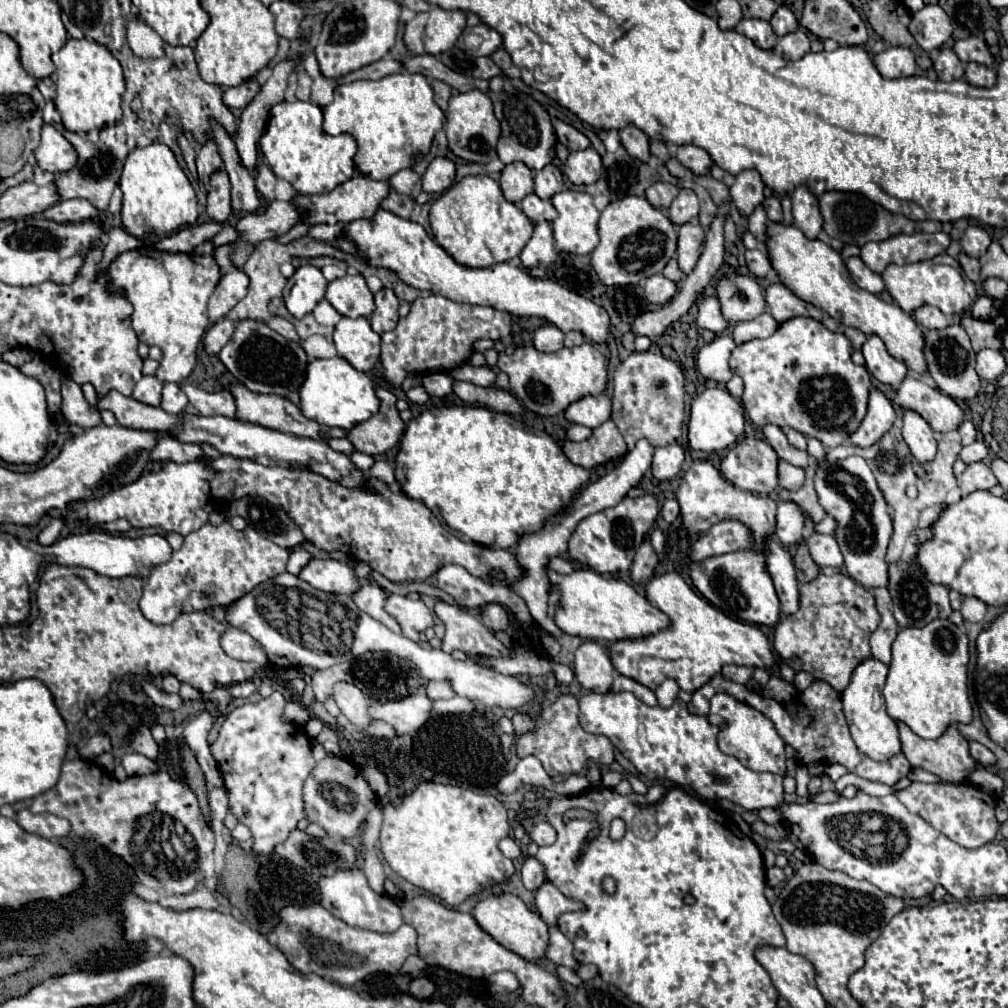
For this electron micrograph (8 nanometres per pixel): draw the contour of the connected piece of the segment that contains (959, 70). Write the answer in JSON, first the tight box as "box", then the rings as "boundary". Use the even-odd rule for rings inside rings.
{"box":[933,48,963,80],"boundary":[[[943,48],[933,62],[933,68],[937,72],[939,80],[961,80],[963,78],[963,62],[957,58],[957,54],[951,48]]]}

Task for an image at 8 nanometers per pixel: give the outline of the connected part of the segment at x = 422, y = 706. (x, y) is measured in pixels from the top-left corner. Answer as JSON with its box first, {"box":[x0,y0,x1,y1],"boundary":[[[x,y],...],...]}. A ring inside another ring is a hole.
{"box":[371,694,433,734],"boundary":[[[413,694],[403,700],[371,702],[371,718],[385,720],[395,726],[397,734],[415,734],[427,720],[433,718],[433,702],[425,694]]]}

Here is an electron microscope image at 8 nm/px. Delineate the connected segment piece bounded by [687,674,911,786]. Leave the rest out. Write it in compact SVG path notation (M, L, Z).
M719 674L713 676L705 686L701 686L699 690L693 692L693 698L691 702L687 704L689 706L689 712L691 714L699 714L699 716L705 716L707 710L709 710L709 700L719 694L719 692L725 692L741 702L747 702L751 708L759 710L761 714L765 714L773 724L775 724L775 730L779 732L779 736L791 744L795 750L797 750L797 762L801 764L807 764L807 762L827 762L827 764L833 764L833 762L839 762L843 764L849 772L865 778L865 780L871 780L871 782L881 782L881 784L887 784L887 786L895 786L901 778L905 778L905 774L909 772L911 764L907 762L907 758L903 754L891 758L889 762L875 762L871 758L867 758L865 754L861 754L849 734L849 726L847 726L847 720L843 716L843 708L841 708L841 696L835 688L827 686L827 682L819 680L815 684L811 684L807 690L803 690L797 698L795 698L795 704L797 704L797 718L791 718L785 708L773 700L773 698L761 698L757 692L751 692L747 690L743 684L735 684L735 682L727 682L725 678L721 678Z

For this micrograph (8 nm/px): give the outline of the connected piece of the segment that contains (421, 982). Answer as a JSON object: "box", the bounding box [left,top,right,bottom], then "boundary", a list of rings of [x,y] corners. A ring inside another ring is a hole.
{"box":[409,978,433,1000],"boundary":[[[415,978],[409,984],[409,994],[419,1000],[427,1000],[431,996],[431,992],[433,992],[433,982],[429,982],[427,978]]]}

